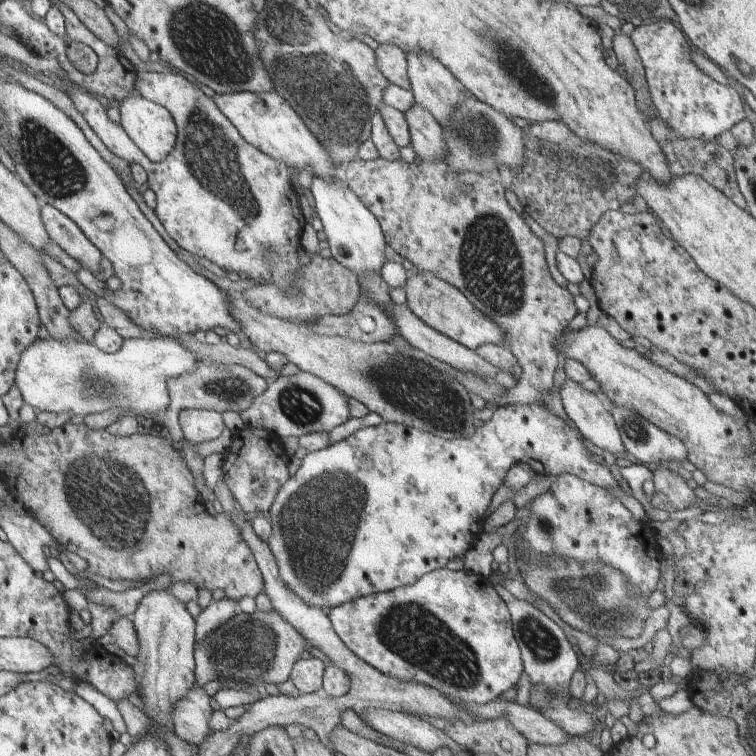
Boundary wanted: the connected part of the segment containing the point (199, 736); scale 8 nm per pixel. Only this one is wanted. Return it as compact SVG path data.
M196 687L196 690L190 690L172 710L174 733L190 746L199 747L212 734L213 730L209 727L212 712L210 697L204 689Z

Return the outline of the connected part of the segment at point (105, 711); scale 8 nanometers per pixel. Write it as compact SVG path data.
M84 680L74 681L73 688L78 694L84 698L86 702L94 705L96 712L104 718L108 718L112 722L114 729L118 730L120 734L127 732L127 726L122 718L122 714L118 712L118 707L113 700L110 700L107 696L104 696L101 692L98 692L92 684L84 682Z

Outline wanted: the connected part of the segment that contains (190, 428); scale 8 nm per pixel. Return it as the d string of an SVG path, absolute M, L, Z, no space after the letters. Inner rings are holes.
M182 409L178 421L181 437L196 445L218 438L224 430L221 413L208 409Z

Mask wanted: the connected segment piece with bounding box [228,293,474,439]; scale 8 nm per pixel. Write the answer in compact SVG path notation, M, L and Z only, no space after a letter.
M239 293L228 294L244 342L248 340L247 344L255 344L253 348L265 353L284 354L300 371L326 380L342 394L364 404L370 413L379 414L384 423L416 427L443 439L474 434L474 406L468 392L450 374L428 366L412 354L402 354L390 342L363 343L338 335L322 338L306 326L260 312Z

